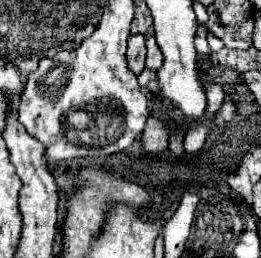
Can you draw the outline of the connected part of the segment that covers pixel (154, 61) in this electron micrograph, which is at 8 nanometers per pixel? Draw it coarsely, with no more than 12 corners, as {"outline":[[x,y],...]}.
{"outline":[[147,38],[147,68],[161,66],[155,38]]}

